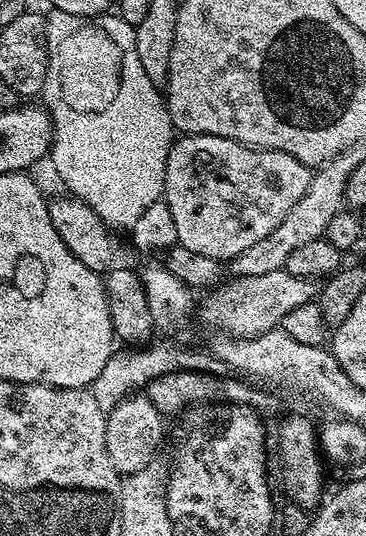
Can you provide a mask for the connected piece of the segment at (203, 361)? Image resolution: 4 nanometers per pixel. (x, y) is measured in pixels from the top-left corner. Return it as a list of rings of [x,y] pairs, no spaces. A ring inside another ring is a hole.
[[[170,339],[157,340],[141,349],[125,348],[118,349],[110,355],[108,364],[100,371],[100,375],[91,386],[93,396],[96,397],[96,403],[101,411],[109,414],[116,407],[120,400],[127,395],[143,388],[152,380],[166,375],[170,372],[180,372],[181,370],[192,370],[192,372],[205,372],[220,378],[230,378],[235,376],[235,370],[232,365],[218,359],[207,350],[196,351],[180,347],[170,341]]]

